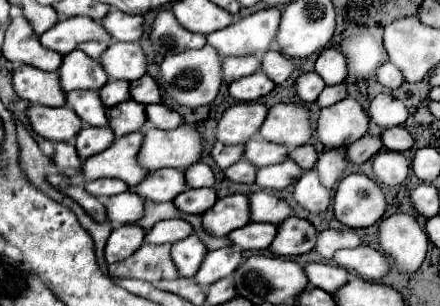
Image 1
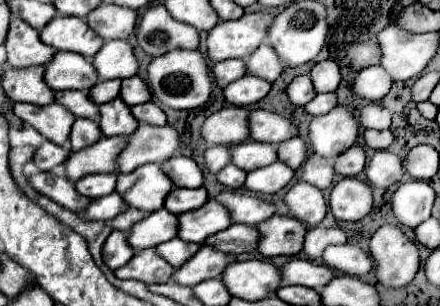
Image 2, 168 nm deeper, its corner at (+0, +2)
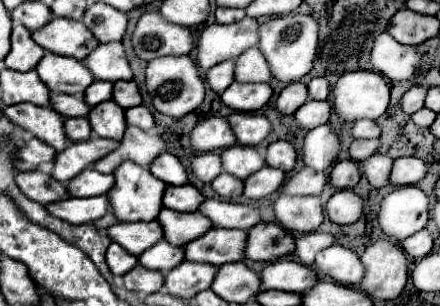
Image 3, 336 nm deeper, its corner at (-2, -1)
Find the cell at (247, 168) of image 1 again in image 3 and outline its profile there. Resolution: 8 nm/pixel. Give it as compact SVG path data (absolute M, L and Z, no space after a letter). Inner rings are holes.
M220 174L218 178L214 178L212 182L212 188L226 200L236 200L242 196L242 190L244 190L244 182L230 176L230 174Z

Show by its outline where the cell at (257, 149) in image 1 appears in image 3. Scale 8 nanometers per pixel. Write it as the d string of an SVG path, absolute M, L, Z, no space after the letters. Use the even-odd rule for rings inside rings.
M236 144L232 148L226 148L220 156L222 156L222 170L240 180L248 178L250 174L266 166L264 154L252 146Z

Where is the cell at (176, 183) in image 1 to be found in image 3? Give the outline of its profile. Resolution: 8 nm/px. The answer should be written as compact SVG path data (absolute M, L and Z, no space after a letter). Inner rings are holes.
M122 162L114 172L116 184L108 192L112 210L120 222L156 220L162 210L162 194L166 184L134 162Z

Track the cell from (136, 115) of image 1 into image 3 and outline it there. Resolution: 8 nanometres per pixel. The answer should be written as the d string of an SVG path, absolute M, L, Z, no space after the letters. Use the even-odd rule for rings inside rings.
M114 100L94 106L88 114L88 120L90 120L92 130L98 136L122 140L124 130L126 130L126 118L124 118L124 110Z

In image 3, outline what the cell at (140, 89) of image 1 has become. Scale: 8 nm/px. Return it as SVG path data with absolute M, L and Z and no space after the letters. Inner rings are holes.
M134 80L128 82L114 82L114 92L112 92L114 100L126 110L132 106L140 106L142 104L142 94L138 90L138 84Z

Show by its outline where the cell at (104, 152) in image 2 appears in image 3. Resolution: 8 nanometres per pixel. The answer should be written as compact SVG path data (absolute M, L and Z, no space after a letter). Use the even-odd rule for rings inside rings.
M94 136L94 138L86 140L86 142L70 144L66 150L56 154L52 178L56 178L58 182L72 180L82 170L94 166L100 158L104 158L110 152L114 152L118 146L120 146L120 142L108 140L108 138L100 138L100 136Z

